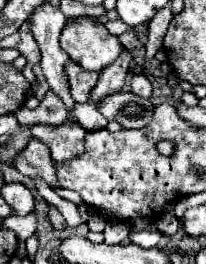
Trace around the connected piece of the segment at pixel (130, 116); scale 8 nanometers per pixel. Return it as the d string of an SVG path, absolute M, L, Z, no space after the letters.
M113 93L105 99L97 101L97 111L109 121L121 123L125 129L141 129L147 127L153 115L153 105L149 99L137 97L133 93Z

